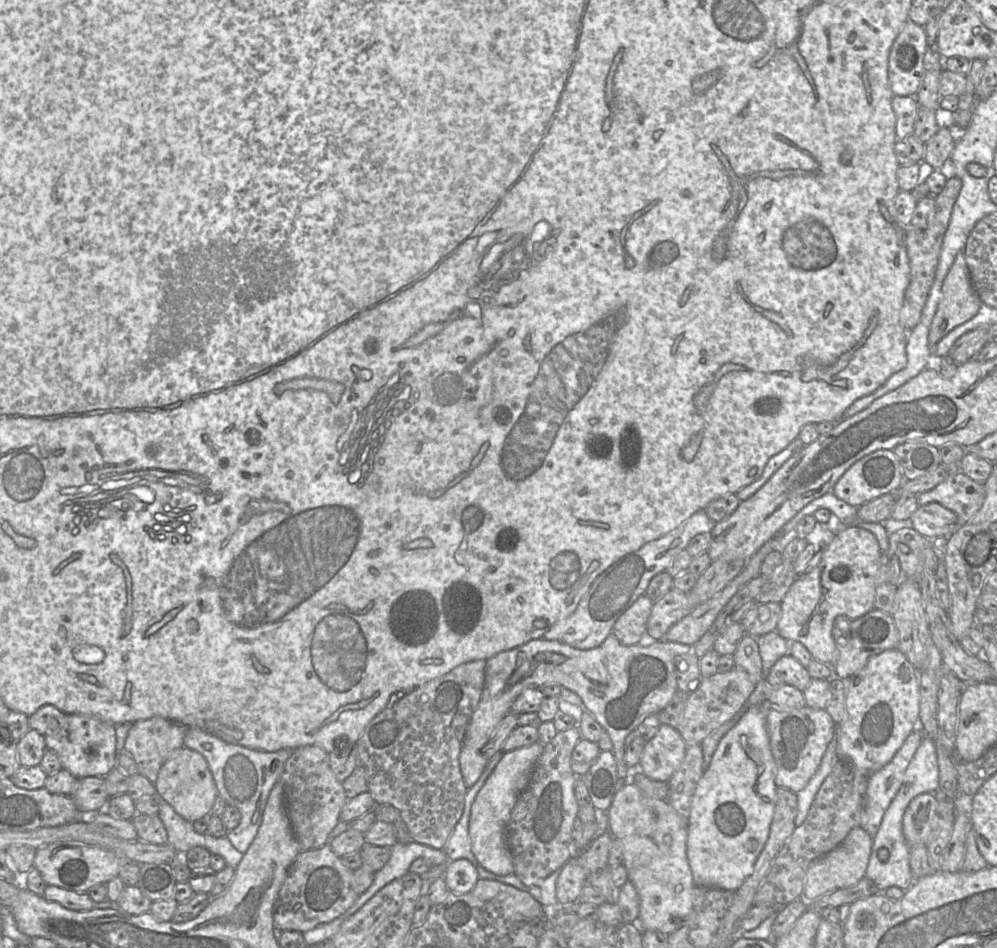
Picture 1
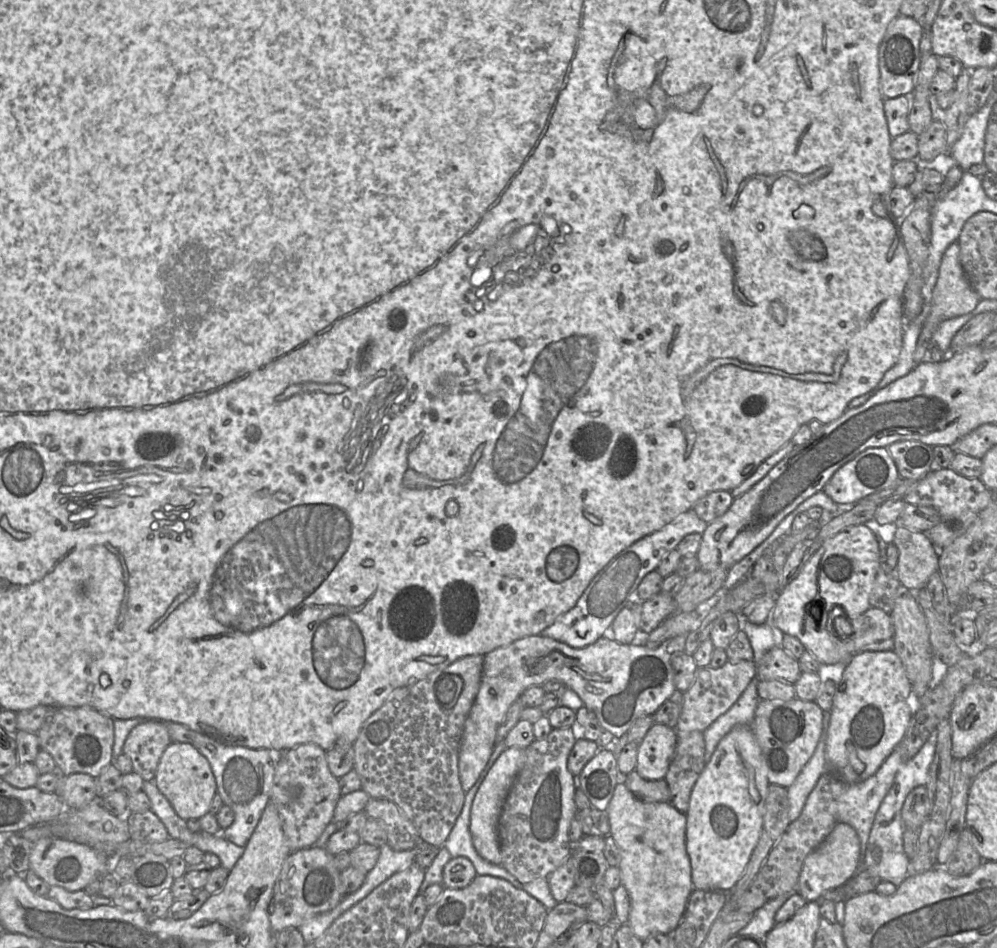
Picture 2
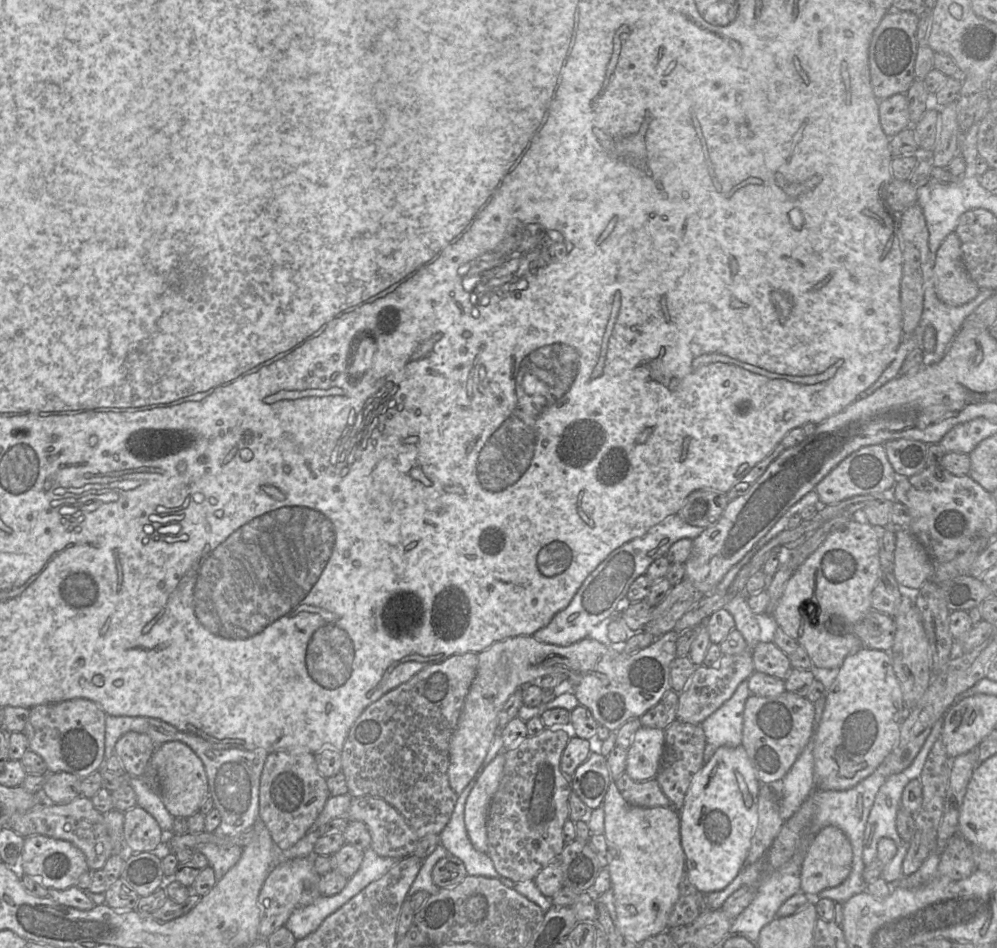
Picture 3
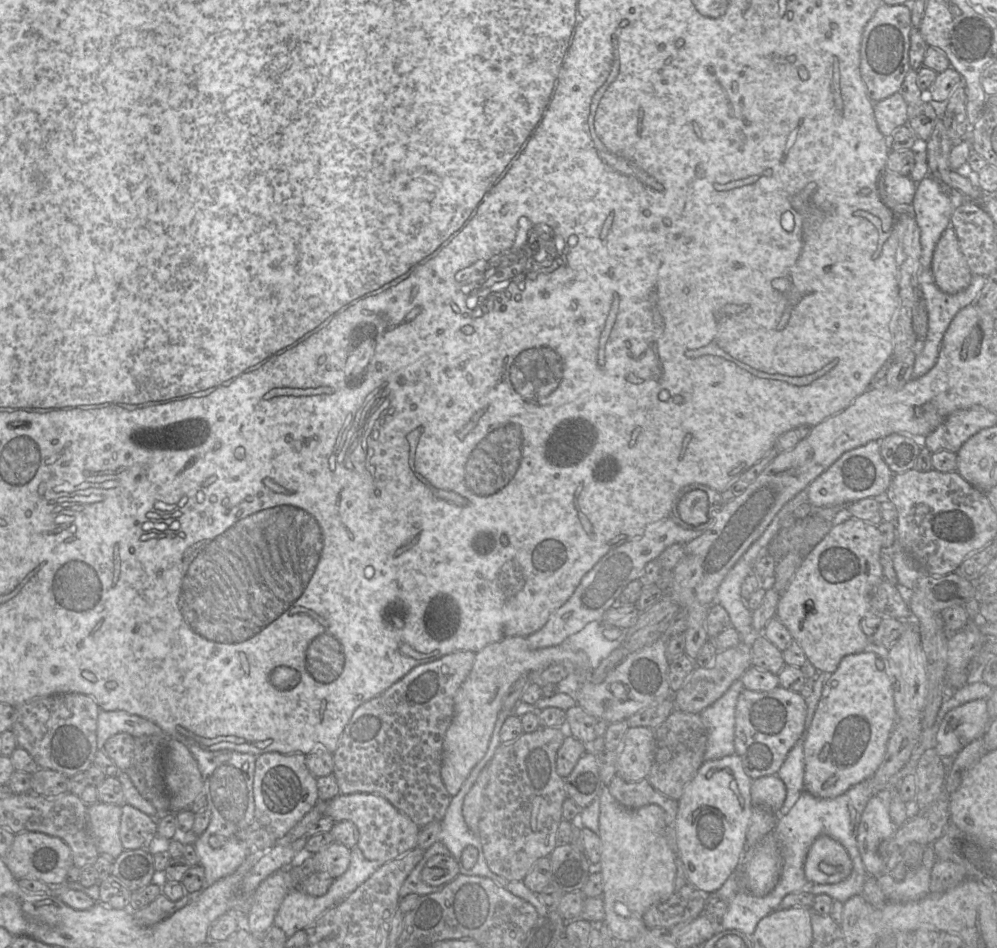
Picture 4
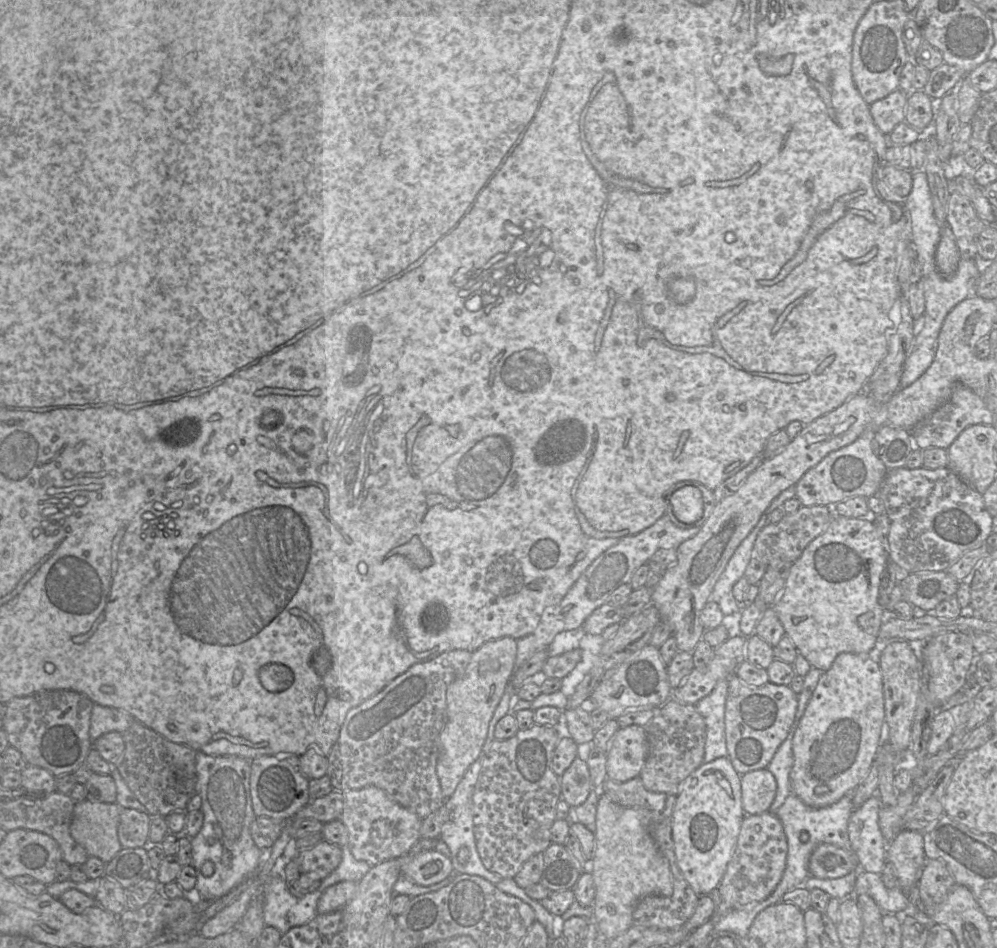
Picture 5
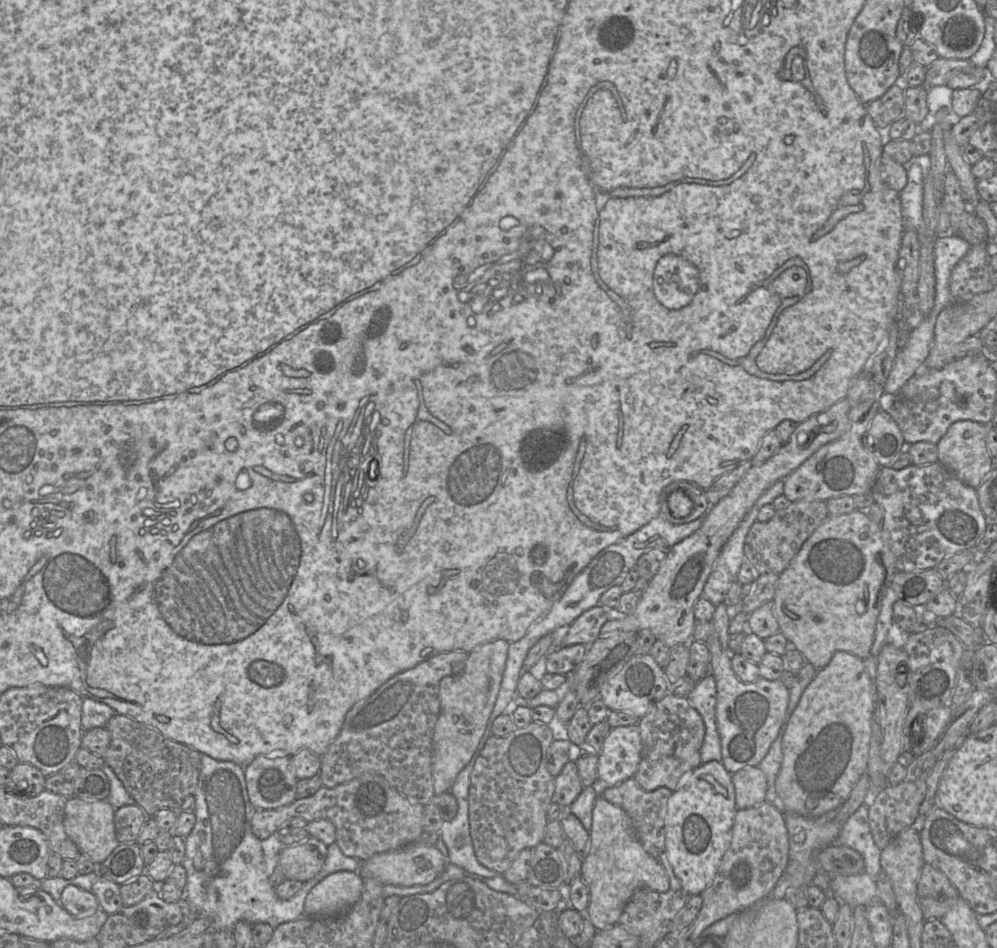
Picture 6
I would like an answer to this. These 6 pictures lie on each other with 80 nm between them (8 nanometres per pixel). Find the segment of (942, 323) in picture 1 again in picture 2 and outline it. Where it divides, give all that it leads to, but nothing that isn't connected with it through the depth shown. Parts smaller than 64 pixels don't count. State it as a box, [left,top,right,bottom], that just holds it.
[914,241,981,366]

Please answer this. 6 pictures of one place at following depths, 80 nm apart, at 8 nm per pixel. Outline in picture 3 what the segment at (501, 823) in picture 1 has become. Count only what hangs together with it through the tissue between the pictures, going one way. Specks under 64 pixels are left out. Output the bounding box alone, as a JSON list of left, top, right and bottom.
[464,751,505,853]

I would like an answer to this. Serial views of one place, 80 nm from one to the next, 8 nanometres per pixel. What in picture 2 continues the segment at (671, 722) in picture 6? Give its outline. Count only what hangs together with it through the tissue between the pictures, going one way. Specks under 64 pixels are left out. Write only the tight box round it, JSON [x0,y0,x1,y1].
[664,731,705,813]

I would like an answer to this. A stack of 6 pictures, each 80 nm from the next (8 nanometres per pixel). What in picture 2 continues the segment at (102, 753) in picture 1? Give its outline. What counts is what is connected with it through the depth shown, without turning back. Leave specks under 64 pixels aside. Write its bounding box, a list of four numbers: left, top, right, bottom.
[36,705,114,778]

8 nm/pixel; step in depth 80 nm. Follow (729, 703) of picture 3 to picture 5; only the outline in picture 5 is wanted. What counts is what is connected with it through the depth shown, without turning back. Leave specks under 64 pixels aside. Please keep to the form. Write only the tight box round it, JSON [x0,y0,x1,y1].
[694,679,728,763]

